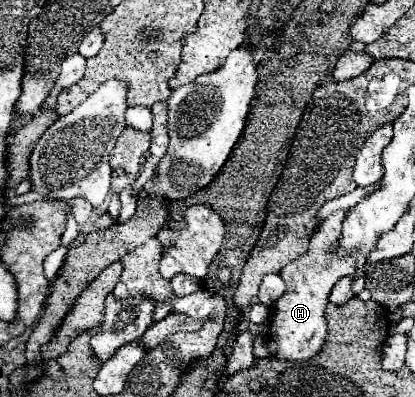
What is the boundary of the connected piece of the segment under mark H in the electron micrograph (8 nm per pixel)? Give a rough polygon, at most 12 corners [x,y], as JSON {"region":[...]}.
{"region":[[348,209],[330,213],[308,253],[282,269],[272,305],[276,357],[304,361],[326,339],[324,309],[338,279],[338,255]]}

